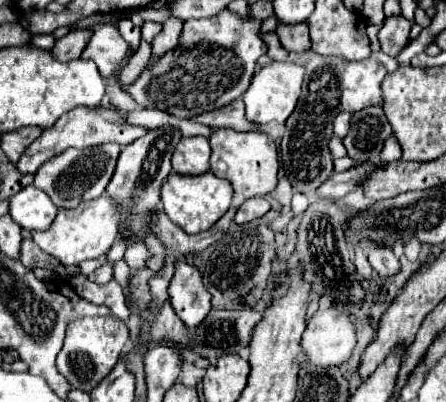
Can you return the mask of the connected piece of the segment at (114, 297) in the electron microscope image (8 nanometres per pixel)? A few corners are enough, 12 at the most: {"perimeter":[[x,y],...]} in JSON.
{"perimeter":[[86,276],[70,284],[86,300],[104,304],[120,320],[130,308],[116,280],[92,284]]}

